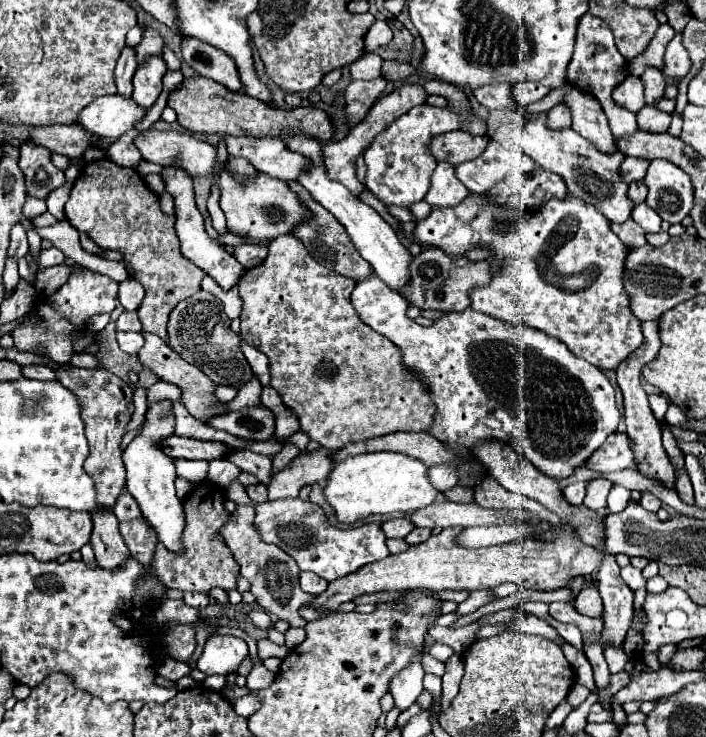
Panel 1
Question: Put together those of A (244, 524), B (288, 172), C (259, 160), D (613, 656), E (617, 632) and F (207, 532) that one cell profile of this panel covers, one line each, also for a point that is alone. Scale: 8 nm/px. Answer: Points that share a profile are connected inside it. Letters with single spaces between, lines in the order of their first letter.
A
B C
D
E
F

